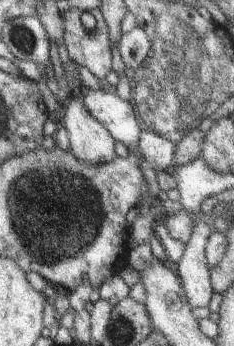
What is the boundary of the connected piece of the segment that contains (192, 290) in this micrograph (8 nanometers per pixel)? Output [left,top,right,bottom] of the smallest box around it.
[174,221,216,309]

